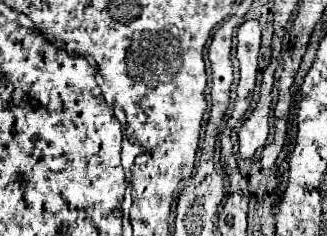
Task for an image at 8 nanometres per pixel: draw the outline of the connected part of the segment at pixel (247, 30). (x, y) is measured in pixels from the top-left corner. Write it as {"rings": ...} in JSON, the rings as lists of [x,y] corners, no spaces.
{"rings":[[[244,21],[238,27],[238,47],[236,57],[240,63],[240,83],[236,89],[234,107],[230,111],[230,119],[244,119],[246,111],[252,103],[252,93],[256,85],[258,71],[258,55],[260,55],[260,25],[258,21]]]}

